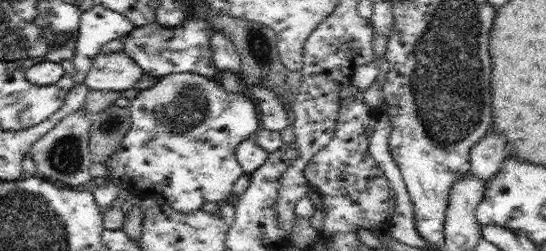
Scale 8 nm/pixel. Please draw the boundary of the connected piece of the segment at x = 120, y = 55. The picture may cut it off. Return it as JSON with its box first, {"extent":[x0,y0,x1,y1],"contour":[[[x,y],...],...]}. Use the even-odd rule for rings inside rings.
{"extent":[84,50,143,91],"contour":[[[123,50],[100,52],[94,59],[84,84],[94,90],[123,91],[134,88],[143,70]]]}

